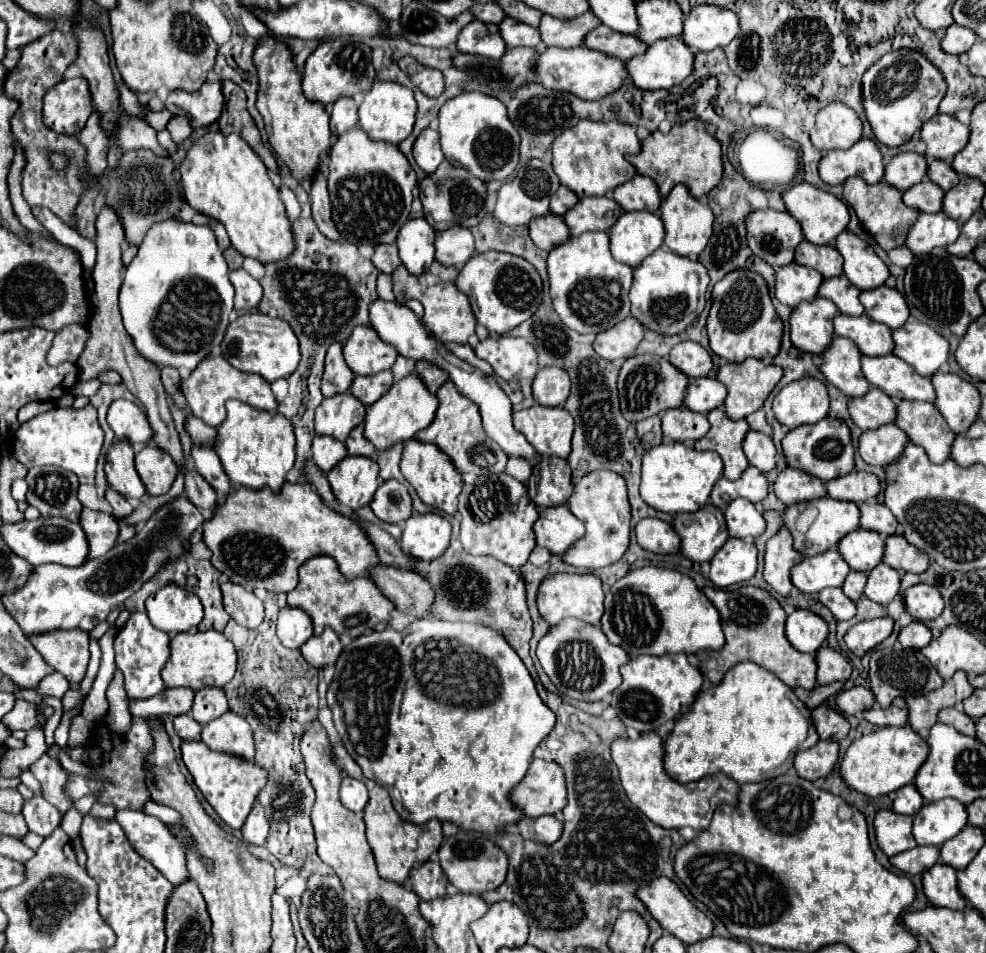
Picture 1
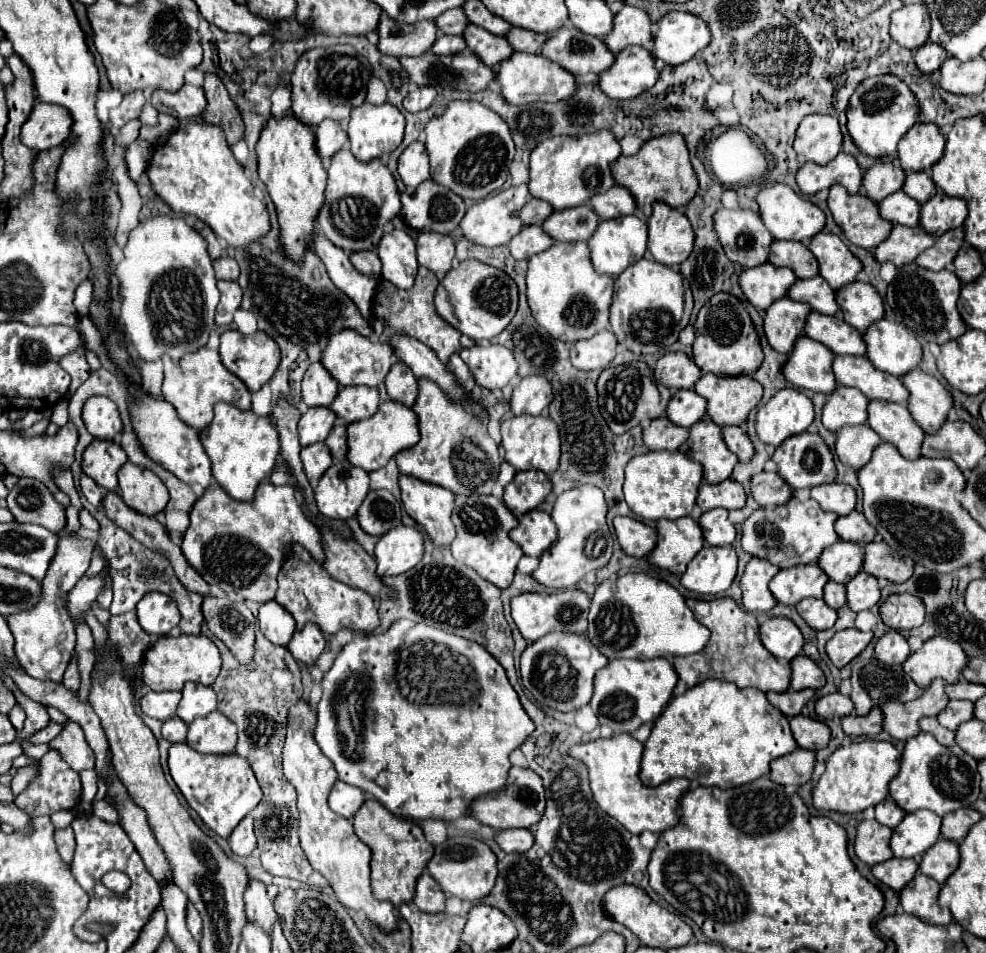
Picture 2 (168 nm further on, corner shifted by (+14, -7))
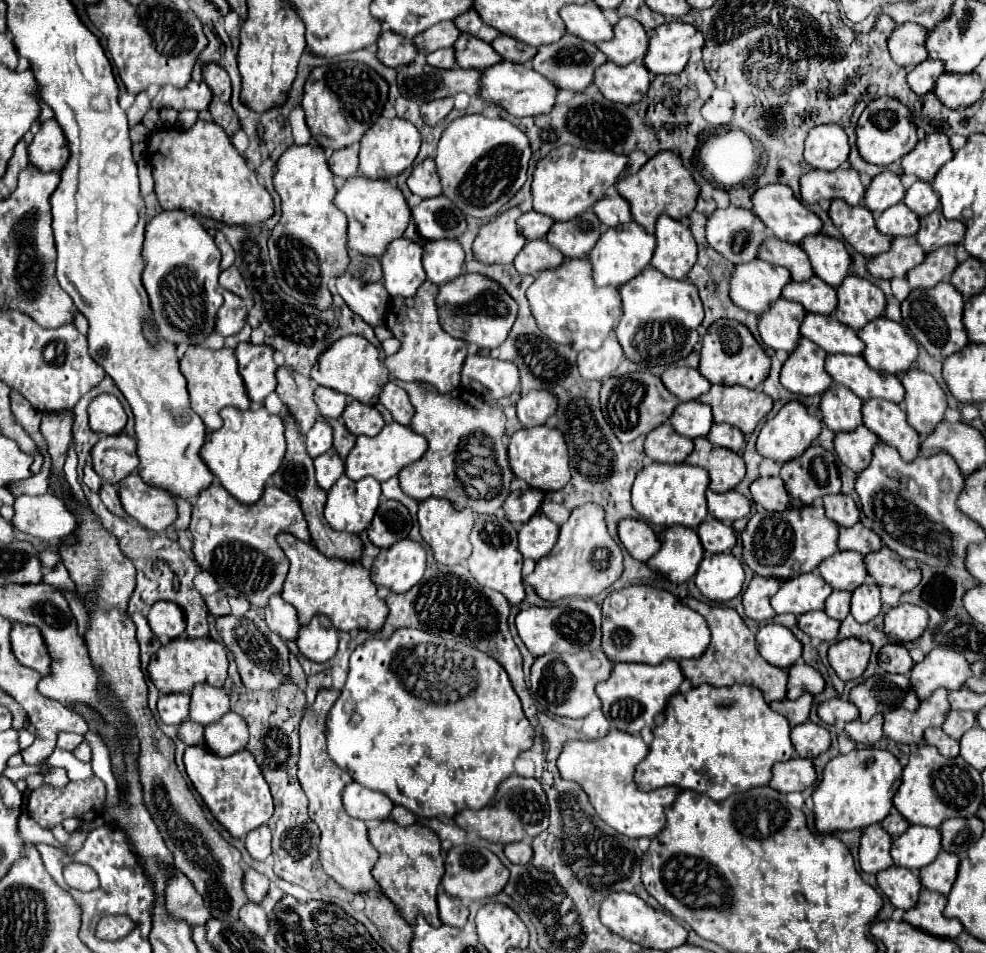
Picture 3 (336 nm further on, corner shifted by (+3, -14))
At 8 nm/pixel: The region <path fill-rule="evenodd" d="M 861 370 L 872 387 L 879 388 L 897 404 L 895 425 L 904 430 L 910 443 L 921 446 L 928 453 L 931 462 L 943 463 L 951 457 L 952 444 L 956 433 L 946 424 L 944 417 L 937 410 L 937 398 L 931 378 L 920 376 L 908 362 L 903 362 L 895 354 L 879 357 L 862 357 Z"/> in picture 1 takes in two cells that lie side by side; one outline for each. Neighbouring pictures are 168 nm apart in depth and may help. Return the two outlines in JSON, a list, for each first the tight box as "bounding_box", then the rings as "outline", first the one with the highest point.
[{"bounding_box":[861,354,937,405],"outline":[[[895,354],[863,356],[861,370],[872,387],[888,394],[897,405],[904,400],[935,403],[937,396],[931,378],[920,376]]]},{"bounding_box":[895,402,956,463],"outline":[[[899,402],[895,425],[904,430],[910,443],[924,448],[931,462],[943,463],[951,457],[956,433],[950,430],[935,403]]]}]

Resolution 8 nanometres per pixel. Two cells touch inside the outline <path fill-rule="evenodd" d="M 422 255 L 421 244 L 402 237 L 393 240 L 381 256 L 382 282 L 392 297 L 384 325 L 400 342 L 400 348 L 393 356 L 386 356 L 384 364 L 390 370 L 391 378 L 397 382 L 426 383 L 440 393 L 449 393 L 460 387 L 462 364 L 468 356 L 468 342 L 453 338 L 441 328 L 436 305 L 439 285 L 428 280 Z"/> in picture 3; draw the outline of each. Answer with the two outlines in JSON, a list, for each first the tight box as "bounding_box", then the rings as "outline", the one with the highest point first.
[{"bounding_box":[380,238,428,298],"outline":[[[407,238],[393,240],[380,264],[383,284],[391,297],[409,298],[428,280],[422,263],[422,245]]]},{"bounding_box":[384,280,468,393],"outline":[[[426,280],[415,296],[392,297],[386,311],[384,325],[400,342],[400,348],[393,356],[386,356],[384,364],[390,370],[391,378],[400,383],[426,383],[440,393],[452,392],[460,387],[462,364],[465,363],[468,342],[453,338],[443,331],[438,321],[436,298],[439,285]]]}]

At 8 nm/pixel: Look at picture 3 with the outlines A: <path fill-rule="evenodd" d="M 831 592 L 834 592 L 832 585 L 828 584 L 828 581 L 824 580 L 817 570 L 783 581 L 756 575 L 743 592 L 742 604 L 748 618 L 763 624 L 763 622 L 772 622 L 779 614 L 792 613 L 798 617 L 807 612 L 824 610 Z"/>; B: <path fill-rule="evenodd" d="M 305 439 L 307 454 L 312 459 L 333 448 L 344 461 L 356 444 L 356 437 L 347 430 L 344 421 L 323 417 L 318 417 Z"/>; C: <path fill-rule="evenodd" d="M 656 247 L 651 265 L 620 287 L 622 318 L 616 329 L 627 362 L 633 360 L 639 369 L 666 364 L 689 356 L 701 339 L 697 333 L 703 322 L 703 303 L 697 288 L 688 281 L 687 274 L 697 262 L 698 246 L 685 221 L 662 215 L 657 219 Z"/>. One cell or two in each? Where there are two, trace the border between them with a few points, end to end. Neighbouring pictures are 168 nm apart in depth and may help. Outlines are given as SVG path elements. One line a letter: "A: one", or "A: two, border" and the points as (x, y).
A: two, border (781, 581), (778, 590), (769, 600), (770, 605), (777, 614)
B: two, border (326, 419), (332, 429), (333, 447)
C: two, border (651, 265), (670, 278), (686, 278)

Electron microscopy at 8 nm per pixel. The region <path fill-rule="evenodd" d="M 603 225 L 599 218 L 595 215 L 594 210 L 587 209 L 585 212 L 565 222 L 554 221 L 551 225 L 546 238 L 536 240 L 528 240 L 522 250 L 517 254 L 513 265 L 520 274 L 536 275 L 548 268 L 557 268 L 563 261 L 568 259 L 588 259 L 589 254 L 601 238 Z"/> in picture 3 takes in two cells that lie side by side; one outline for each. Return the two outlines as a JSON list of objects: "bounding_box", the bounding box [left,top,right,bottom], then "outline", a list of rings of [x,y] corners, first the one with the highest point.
[{"bounding_box":[546,209,603,260],"outline":[[[587,209],[573,220],[554,221],[546,240],[558,248],[566,260],[588,259],[594,245],[601,238],[602,231],[603,225],[594,210]]]},{"bounding_box":[513,238,566,275],"outline":[[[546,238],[528,240],[522,250],[517,254],[513,265],[520,274],[536,275],[548,268],[557,268],[566,256],[558,248],[551,246]]]}]

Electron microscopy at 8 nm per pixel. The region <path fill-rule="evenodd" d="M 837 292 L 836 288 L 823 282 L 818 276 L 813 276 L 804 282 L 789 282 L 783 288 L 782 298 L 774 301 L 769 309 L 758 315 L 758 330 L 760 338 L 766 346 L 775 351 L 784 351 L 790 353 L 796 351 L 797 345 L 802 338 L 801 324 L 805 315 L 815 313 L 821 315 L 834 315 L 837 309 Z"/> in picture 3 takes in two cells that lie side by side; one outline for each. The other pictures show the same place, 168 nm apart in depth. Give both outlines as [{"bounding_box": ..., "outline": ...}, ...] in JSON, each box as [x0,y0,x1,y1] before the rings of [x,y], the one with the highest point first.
[{"bounding_box":[782,275,838,315],"outline":[[[815,275],[804,282],[792,281],[786,284],[782,298],[798,302],[805,308],[807,314],[834,315],[838,305],[836,288]]]},{"bounding_box":[758,298,805,353],"outline":[[[785,298],[774,301],[769,309],[758,315],[760,338],[772,350],[786,353],[796,351],[802,338],[800,328],[805,315],[805,308],[798,302]]]}]

